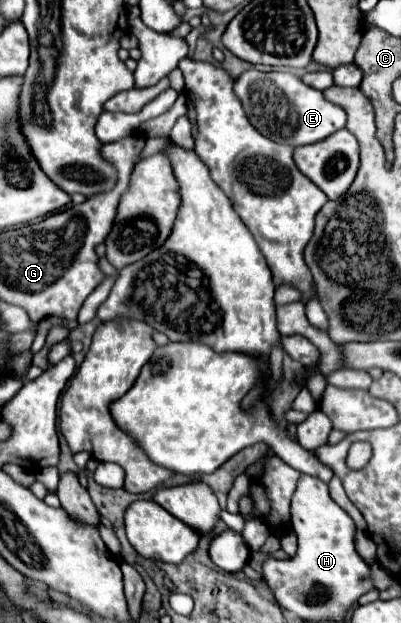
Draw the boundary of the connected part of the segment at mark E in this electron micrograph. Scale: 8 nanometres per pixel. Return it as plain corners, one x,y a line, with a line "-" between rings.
246,70
234,80
234,92
244,106
250,124
266,138
288,146
306,146
320,142
346,126
346,112
328,102
324,94
306,86
290,72
258,72

